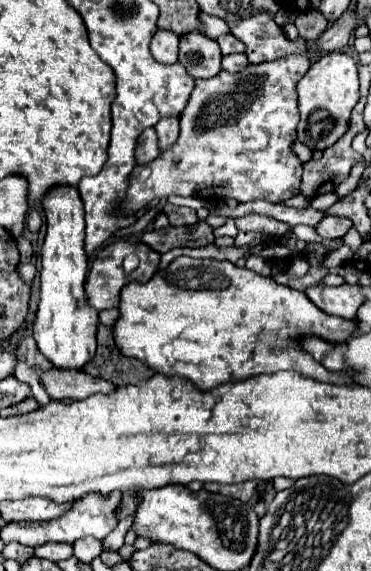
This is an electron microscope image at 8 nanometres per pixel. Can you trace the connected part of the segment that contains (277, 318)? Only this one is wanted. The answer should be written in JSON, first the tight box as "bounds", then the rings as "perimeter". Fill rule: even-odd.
{"bounds":[113,256,355,392],"perimeter":[[[179,256],[167,270],[159,270],[147,282],[129,282],[121,290],[119,318],[113,324],[113,338],[119,352],[127,358],[135,358],[147,364],[153,372],[165,376],[181,376],[195,384],[201,392],[213,390],[225,382],[247,380],[259,374],[275,374],[281,370],[295,370],[303,376],[353,386],[355,374],[351,368],[331,372],[319,364],[307,350],[303,350],[299,338],[317,336],[329,344],[345,344],[353,332],[355,322],[319,310],[303,292],[277,284],[271,276],[259,276],[247,268],[239,268],[227,260],[199,260],[191,256]]]}

